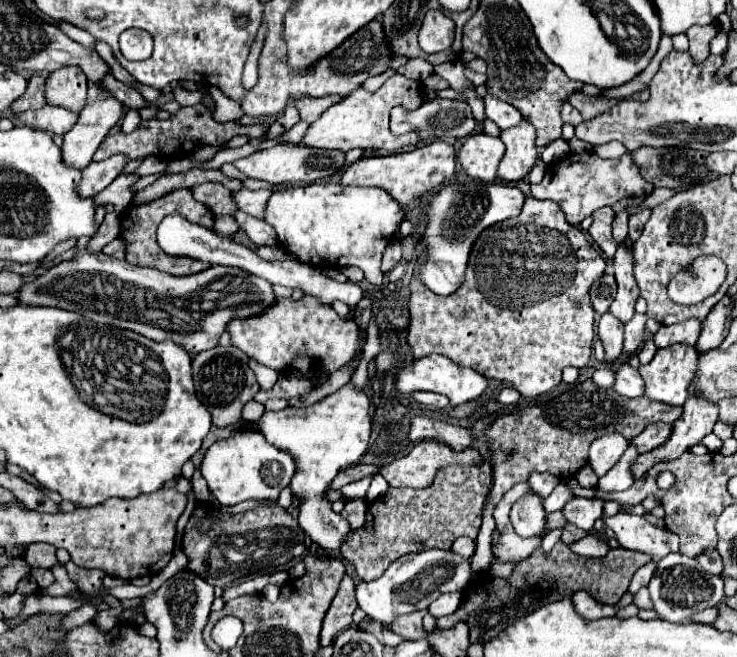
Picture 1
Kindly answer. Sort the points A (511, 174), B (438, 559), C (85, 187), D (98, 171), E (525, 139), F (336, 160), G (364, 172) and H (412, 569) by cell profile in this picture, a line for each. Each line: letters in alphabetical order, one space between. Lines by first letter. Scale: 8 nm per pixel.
A E
B H
C D
F
G

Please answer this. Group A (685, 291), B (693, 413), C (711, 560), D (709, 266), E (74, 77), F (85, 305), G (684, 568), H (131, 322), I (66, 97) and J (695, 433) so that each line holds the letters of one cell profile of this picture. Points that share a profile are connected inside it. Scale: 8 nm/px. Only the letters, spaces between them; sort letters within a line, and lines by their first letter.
A D
B J
C
E I
F H
G

